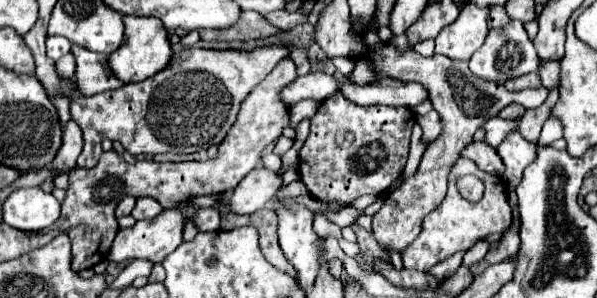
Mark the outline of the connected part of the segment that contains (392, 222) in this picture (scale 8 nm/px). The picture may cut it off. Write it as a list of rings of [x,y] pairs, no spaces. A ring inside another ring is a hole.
[[[380,44],[370,48],[370,58],[374,62],[374,68],[382,76],[390,76],[402,82],[418,82],[422,84],[432,100],[434,110],[440,114],[442,120],[442,134],[430,142],[426,148],[422,162],[418,170],[412,174],[412,178],[406,178],[406,182],[384,200],[382,208],[374,216],[374,238],[384,250],[402,252],[422,230],[422,220],[426,214],[430,214],[446,196],[446,176],[450,166],[460,158],[460,152],[466,144],[472,142],[474,132],[492,116],[496,116],[502,108],[516,102],[524,108],[538,108],[548,96],[548,90],[542,86],[538,90],[522,90],[522,92],[510,92],[502,84],[494,84],[488,80],[478,80],[468,68],[468,62],[450,60],[442,54],[434,54],[430,58],[424,58],[412,50],[400,54],[392,44]]]

